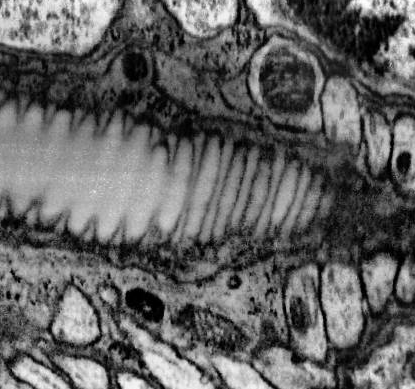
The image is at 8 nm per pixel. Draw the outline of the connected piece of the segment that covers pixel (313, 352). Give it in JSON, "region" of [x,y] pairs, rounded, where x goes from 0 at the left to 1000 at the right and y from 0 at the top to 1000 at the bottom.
{"region":[[[735,674],[720,689],[696,689],[692,720],[687,720],[687,746],[682,746],[682,771],[687,771],[687,802],[692,802],[692,828],[701,848],[701,874],[711,879],[716,915],[730,920],[754,920],[764,931],[778,931],[793,900],[793,874],[783,859],[783,823],[778,802],[769,787],[769,679],[764,674]]]}

